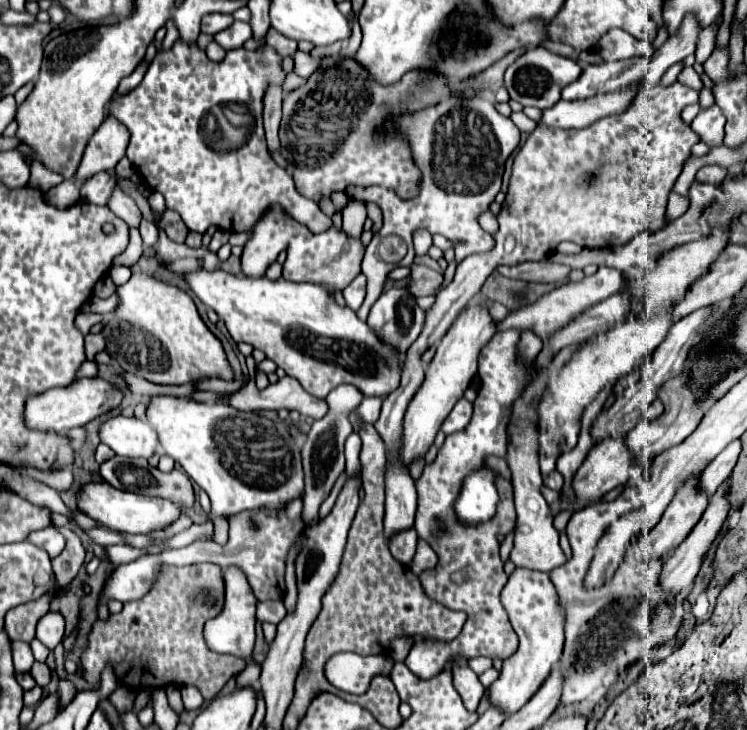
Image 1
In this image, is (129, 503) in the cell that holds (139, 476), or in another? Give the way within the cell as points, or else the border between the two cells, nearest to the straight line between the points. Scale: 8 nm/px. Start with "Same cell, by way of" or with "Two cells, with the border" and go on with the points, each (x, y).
Two cells, with the border (104, 481), (119, 490), (170, 500), (173, 504), (178, 505), (183, 512)

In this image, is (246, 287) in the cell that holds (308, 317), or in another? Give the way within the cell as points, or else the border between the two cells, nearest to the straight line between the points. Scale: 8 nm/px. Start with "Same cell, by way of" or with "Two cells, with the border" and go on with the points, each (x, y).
Same cell, by way of (269, 306)

